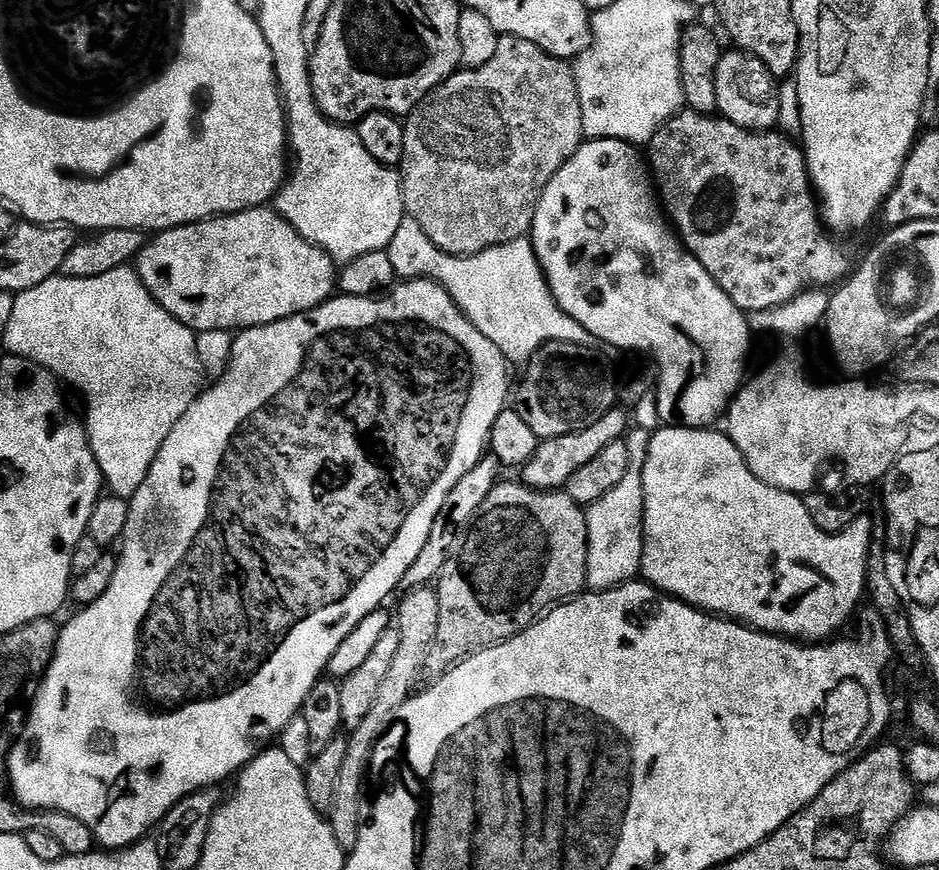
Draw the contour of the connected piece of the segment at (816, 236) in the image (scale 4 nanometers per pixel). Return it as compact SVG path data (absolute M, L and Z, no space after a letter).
M681 110L668 121L667 124L657 128L654 138L646 145L646 163L650 169L650 175L654 181L654 187L658 193L658 199L675 231L685 248L692 253L698 262L718 282L718 286L745 314L753 312L770 311L771 308L781 307L790 302L797 295L807 289L827 289L827 284L836 286L841 283L853 271L854 260L848 257L848 252L840 244L835 244L833 237L826 231L826 225L822 219L822 213L818 207L818 197L813 189L812 180L808 176L808 163L804 157L804 149L793 137L785 136L779 130L765 130L752 132L742 126L734 126L734 122L715 115L702 116L699 112Z

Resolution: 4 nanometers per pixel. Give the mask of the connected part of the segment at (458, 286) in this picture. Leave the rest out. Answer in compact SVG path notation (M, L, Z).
M406 218L402 222L402 226L398 226L394 238L390 238L386 251L397 277L401 281L432 280L434 283L442 285L471 324L482 334L486 334L486 338L490 338L490 342L494 342L494 346L498 346L498 350L504 355L509 365L527 365L539 348L543 348L545 344L553 342L577 344L586 348L593 343L594 337L574 318L566 315L556 304L556 299L548 289L548 279L540 269L536 252L532 249L531 239L525 238L499 244L473 256L451 256L438 250L438 246L434 246L434 242L430 242L430 238L426 238L426 230L422 230L422 226L418 226L418 222Z

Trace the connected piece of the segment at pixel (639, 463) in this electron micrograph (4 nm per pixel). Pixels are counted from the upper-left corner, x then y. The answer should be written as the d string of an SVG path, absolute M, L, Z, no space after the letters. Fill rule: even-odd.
M633 427L627 433L628 449L630 450L630 470L626 470L622 482L610 490L610 494L598 498L598 502L587 505L588 518L588 582L592 590L618 588L622 584L635 581L641 575L640 563L644 553L644 467L648 457L649 429Z

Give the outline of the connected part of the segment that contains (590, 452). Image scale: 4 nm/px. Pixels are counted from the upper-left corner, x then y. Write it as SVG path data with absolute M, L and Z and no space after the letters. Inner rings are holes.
M617 406L611 408L606 414L602 414L602 418L598 418L598 422L594 422L594 426L590 426L586 430L578 430L574 434L562 434L555 440L544 440L530 458L530 462L522 469L523 483L537 490L563 489L567 485L568 479L581 466L586 466L586 462L590 462L590 458L594 458L594 454L606 450L606 446L610 446L610 442L621 439L629 431L630 423L628 424L627 415L629 416L629 413L623 407Z

